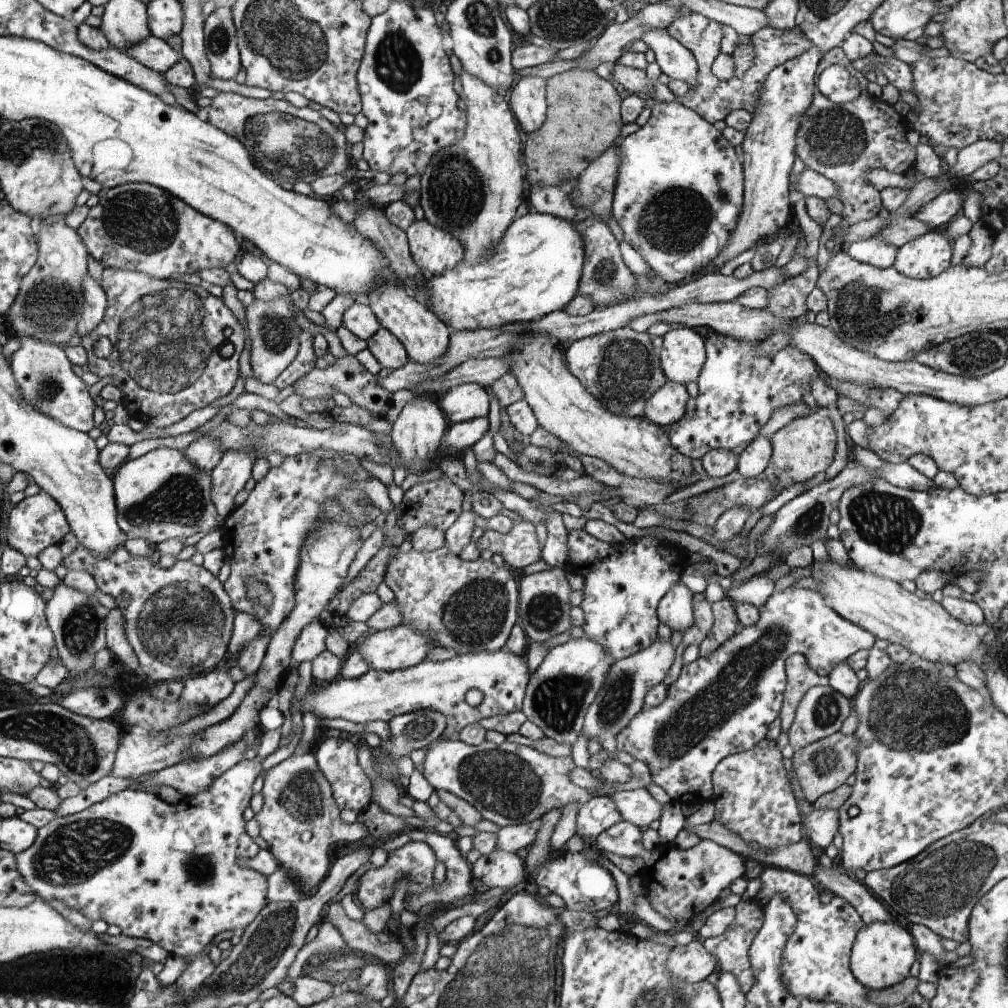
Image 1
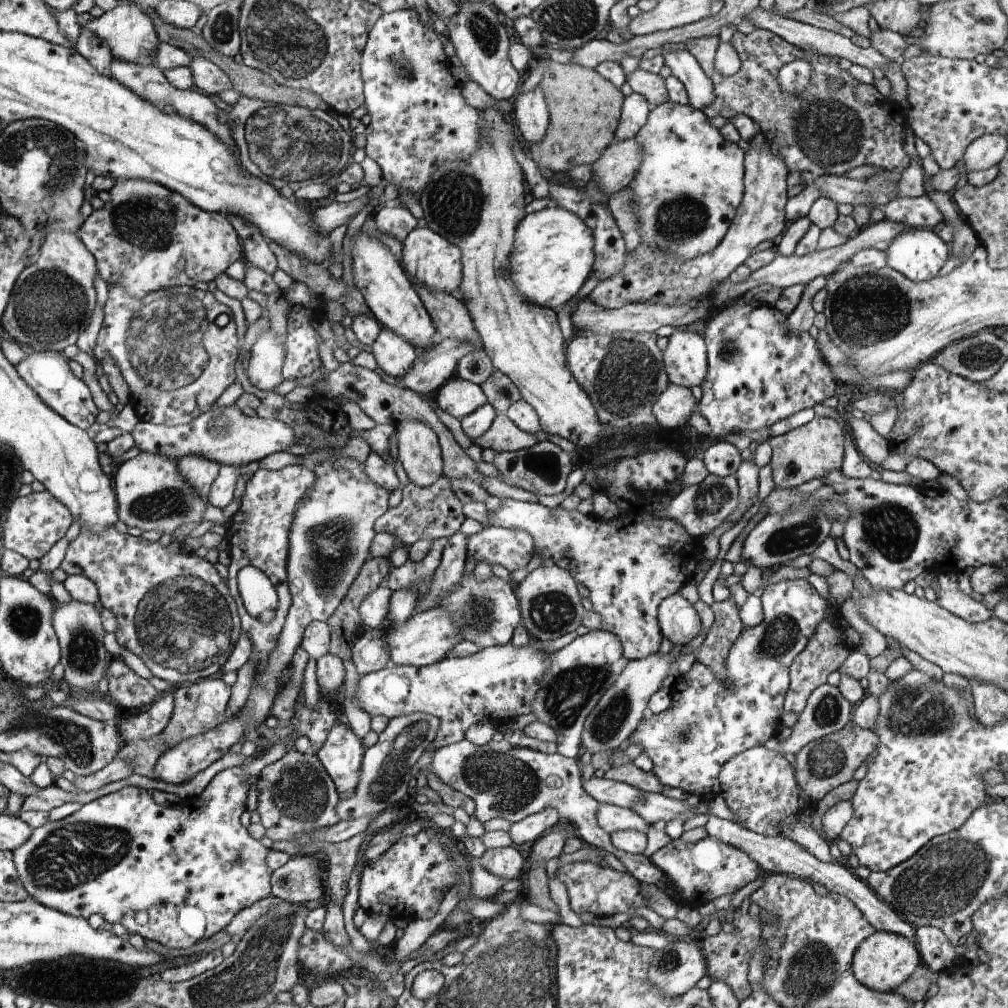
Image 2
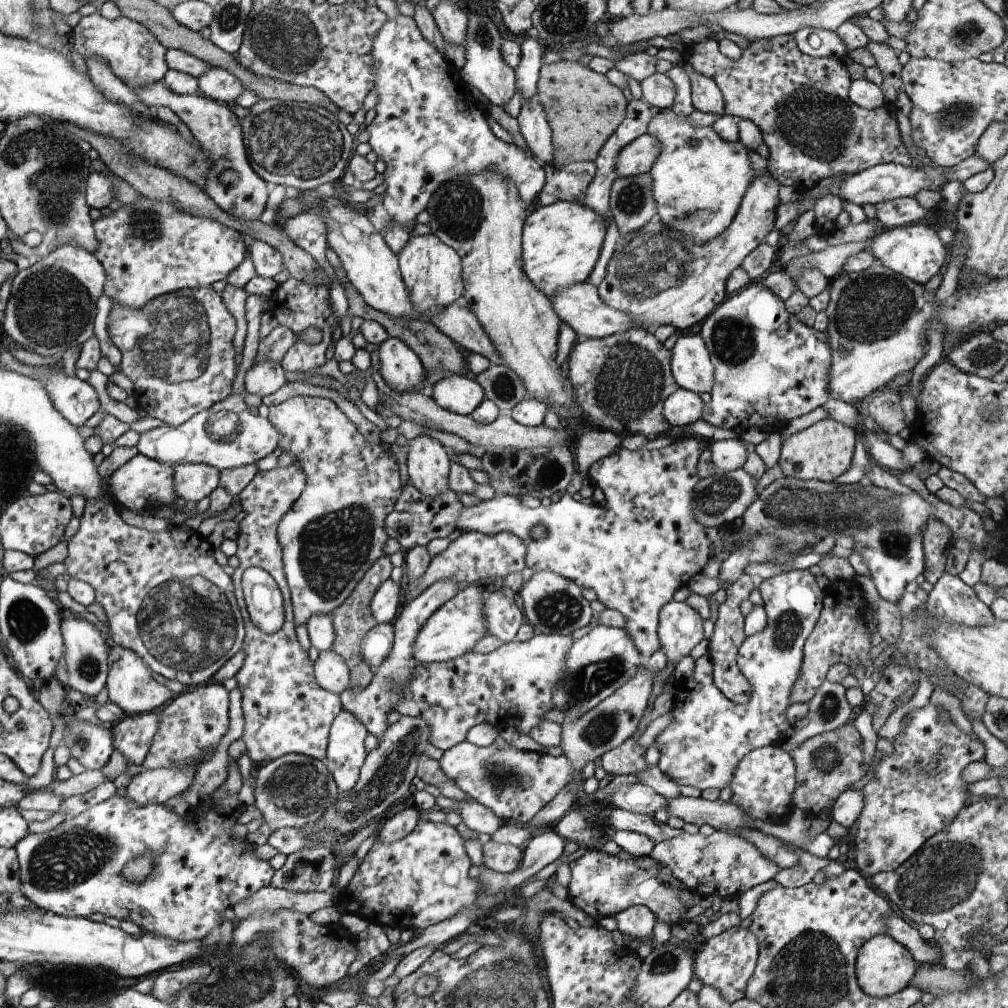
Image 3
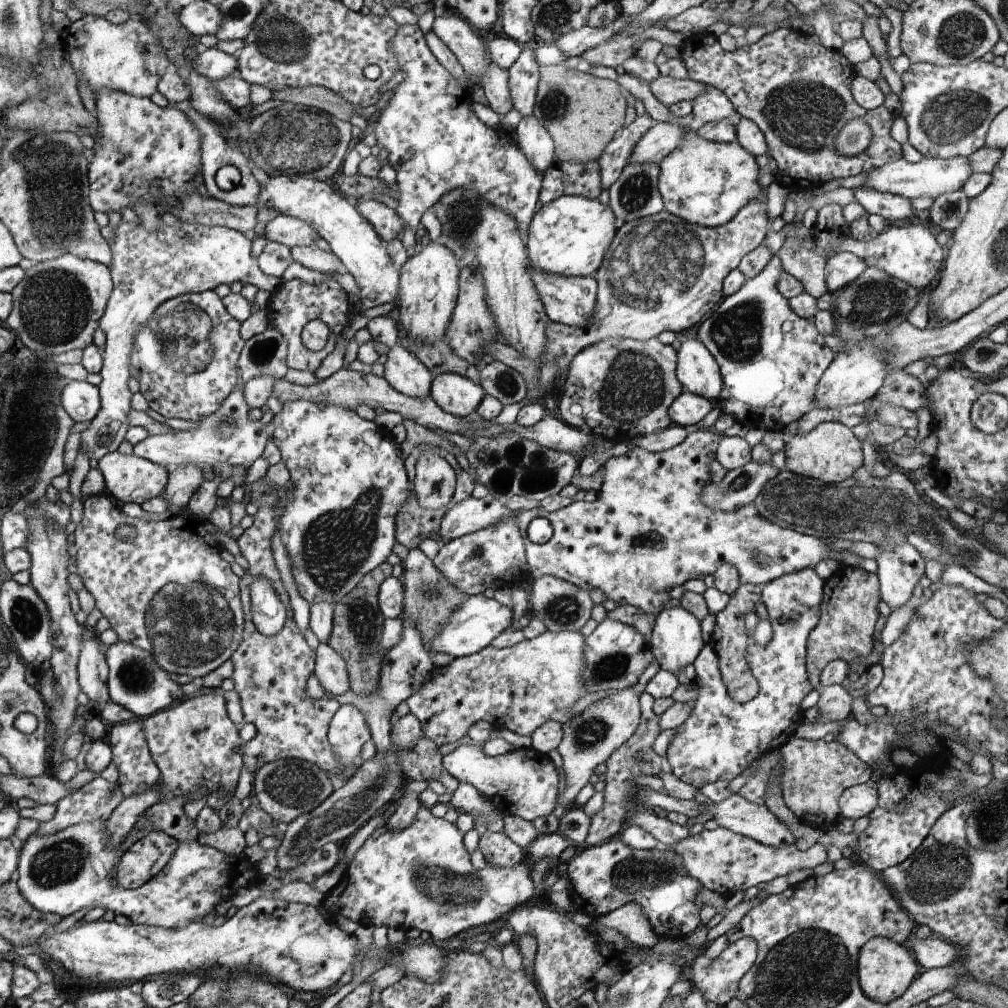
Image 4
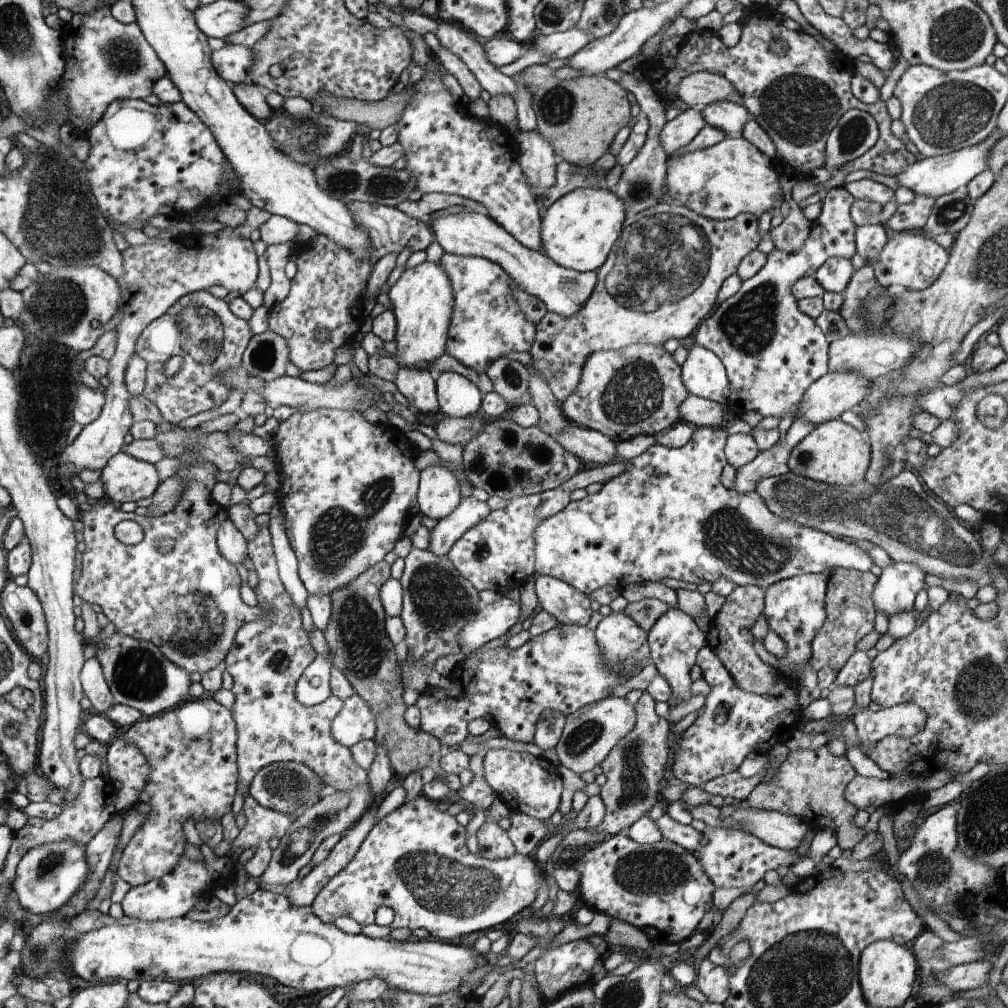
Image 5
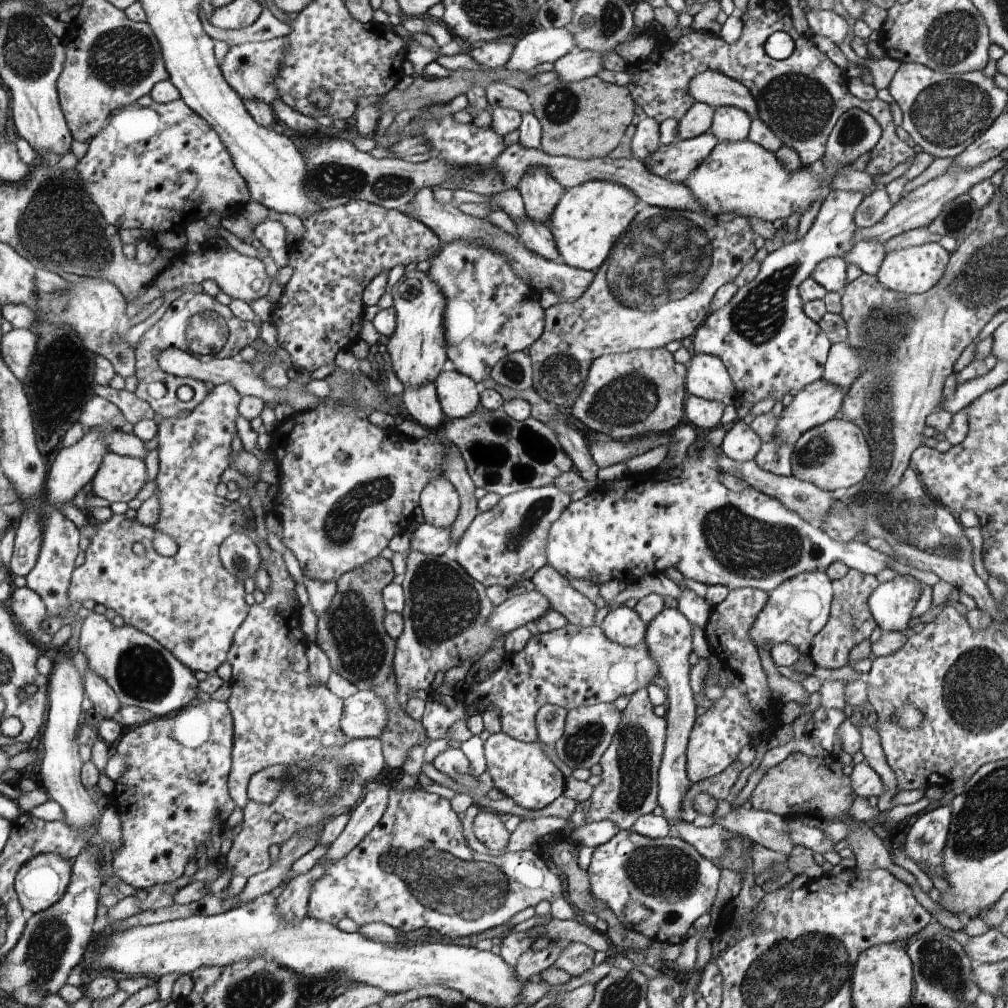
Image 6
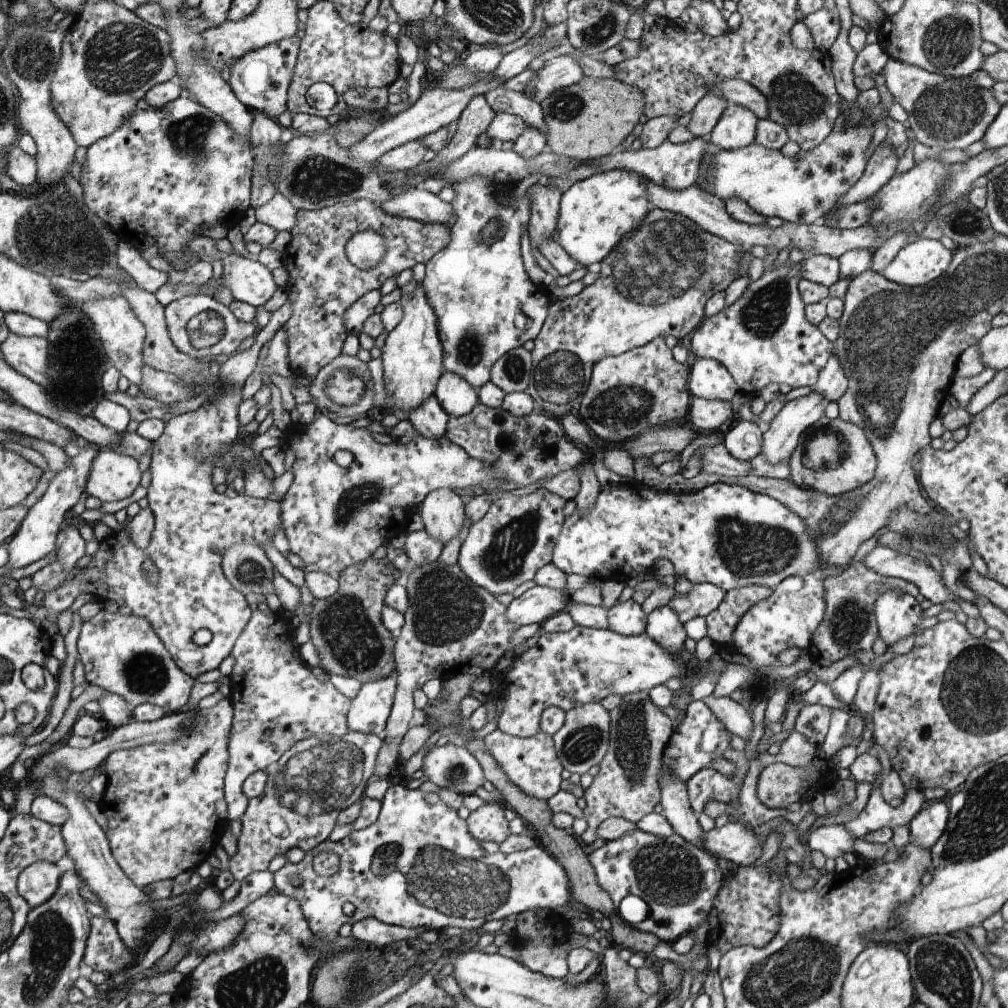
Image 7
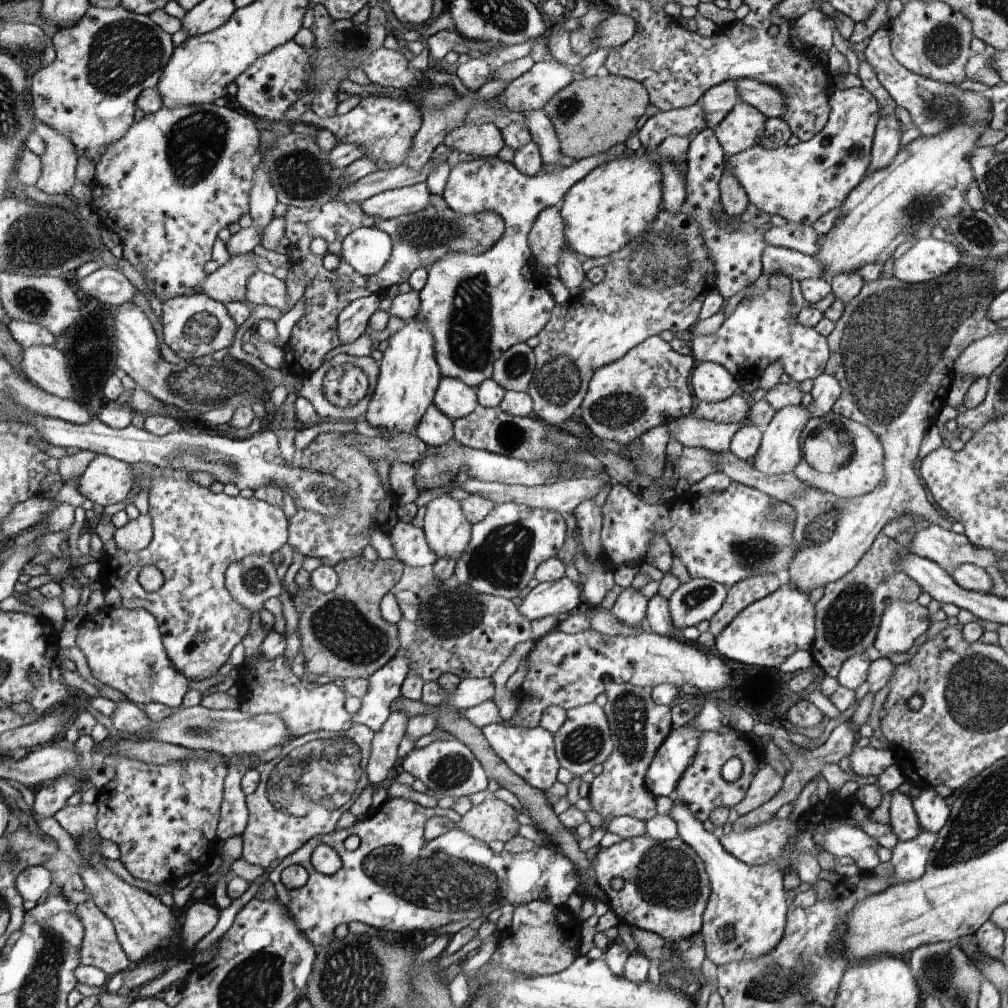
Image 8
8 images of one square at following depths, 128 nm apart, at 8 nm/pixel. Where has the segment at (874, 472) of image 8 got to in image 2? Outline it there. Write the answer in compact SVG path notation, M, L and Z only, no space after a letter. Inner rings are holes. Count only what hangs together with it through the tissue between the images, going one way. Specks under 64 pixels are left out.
M816 415L810 422L783 435L767 440L772 447L772 460L769 462L775 480L774 489L794 489L812 478L822 478L843 465L845 457L844 427L832 417Z

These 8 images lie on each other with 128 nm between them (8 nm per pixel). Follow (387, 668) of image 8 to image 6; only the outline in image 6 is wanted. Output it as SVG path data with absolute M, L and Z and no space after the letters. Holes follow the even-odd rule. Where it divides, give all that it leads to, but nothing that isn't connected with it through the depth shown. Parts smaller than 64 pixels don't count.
M359 690L345 700L341 729L349 739L378 738L388 722L389 707L377 691Z

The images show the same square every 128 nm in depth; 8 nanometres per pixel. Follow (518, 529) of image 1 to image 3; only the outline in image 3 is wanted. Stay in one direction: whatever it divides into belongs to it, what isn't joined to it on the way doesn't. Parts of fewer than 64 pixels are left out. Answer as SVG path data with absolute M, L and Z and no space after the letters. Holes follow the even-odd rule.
M464 531L458 538L450 541L450 544L442 553L433 555L429 568L417 581L403 586L403 604L415 599L422 591L426 590L431 584L438 581L455 579L459 585L459 591L467 586L482 586L480 580L487 578L487 588L496 587L494 580L504 578L504 574L512 572L522 572L526 568L524 564L524 542L522 539L510 531L500 531L496 534L486 534L478 531Z

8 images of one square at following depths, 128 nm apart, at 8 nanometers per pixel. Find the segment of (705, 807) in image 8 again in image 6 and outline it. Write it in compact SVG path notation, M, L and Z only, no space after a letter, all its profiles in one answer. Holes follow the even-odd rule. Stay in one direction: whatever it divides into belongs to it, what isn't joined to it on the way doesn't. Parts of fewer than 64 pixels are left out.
M736 758L736 761L734 761L733 764L730 764L724 772L695 782L692 788L688 789L683 800L683 820L687 823L692 823L696 816L698 816L693 804L695 798L700 793L707 793L716 798L717 801L719 799L725 800L728 794L730 794L730 788L734 786L734 782L736 782L736 778L740 776L742 770L744 770L744 766L742 766L740 761Z

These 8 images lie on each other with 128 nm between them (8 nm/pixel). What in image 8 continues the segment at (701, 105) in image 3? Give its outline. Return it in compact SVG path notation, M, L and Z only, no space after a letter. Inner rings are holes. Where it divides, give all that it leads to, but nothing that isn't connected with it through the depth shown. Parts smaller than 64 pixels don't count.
M740 100L714 129L729 157L760 144L767 123L768 118L761 110Z

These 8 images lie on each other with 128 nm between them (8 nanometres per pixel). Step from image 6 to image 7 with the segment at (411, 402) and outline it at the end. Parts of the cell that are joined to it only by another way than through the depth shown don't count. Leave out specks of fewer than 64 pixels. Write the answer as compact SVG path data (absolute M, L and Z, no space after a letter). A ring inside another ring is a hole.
M432 396L408 416L416 433L422 437L437 439L444 437L447 433L448 413L441 404L438 404L438 401L436 396Z

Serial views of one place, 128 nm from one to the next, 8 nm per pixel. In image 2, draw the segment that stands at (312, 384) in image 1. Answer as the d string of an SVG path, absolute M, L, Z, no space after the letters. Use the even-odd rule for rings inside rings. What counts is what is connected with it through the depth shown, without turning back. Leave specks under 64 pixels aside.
M351 361L341 363L336 371L328 371L328 377L325 381L324 392L332 393L335 396L349 398L359 404L362 412L376 422L376 424L392 424L395 427L407 419L417 419L420 422L428 424L434 429L441 443L441 450L444 452L444 476L450 478L462 478L466 476L470 480L481 485L486 478L478 469L477 464L464 451L460 444L456 442L450 430L440 421L434 410L428 402L417 392L410 389L404 389L400 386L385 382L375 371L355 365Z

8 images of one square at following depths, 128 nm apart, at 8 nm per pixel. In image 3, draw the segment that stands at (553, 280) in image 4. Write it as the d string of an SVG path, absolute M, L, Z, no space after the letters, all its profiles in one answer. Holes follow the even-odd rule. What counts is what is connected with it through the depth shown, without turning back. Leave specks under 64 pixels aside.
M590 282L565 286L565 289L562 289L560 293L552 294L549 299L562 324L568 324L576 332L578 338L601 339L623 333L628 329L638 328L633 317L602 302L597 287Z

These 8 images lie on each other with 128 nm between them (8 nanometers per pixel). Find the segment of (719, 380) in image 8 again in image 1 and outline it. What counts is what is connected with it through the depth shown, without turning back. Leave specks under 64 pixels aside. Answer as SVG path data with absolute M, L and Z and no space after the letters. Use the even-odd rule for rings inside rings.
M675 325L663 336L662 366L671 381L688 384L697 382L700 370L705 366L704 340L694 329L684 325Z

